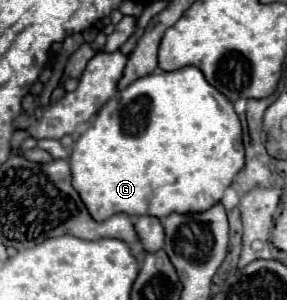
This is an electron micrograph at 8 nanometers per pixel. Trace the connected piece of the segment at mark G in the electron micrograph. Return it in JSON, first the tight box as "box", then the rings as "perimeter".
{"box":[70,66,244,222],"perimeter":[[[196,66],[174,72],[148,74],[138,78],[114,98],[110,98],[84,134],[76,140],[70,154],[72,186],[78,190],[84,206],[96,222],[114,214],[156,216],[164,218],[172,212],[206,212],[218,204],[224,190],[244,166],[244,144],[240,118],[230,100],[210,86]]]}

